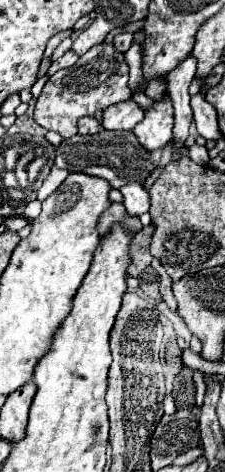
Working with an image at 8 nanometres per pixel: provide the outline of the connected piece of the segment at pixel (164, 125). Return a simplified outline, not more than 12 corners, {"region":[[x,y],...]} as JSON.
{"region":[[169,93],[145,107],[137,123],[139,143],[165,147],[173,129]]}

